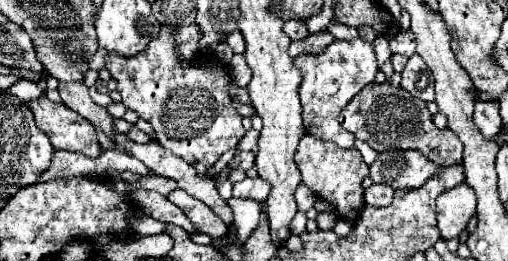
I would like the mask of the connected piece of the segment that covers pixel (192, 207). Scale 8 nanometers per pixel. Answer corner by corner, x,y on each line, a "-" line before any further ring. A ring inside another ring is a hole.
176,188
174,192
170,192
168,200
172,204
176,204
194,222
198,232
204,232
204,234
208,234
212,238
224,236
228,232
228,228
222,222
222,218
218,214
210,212
210,208
206,208
206,204
202,204
200,200
194,200
186,190

